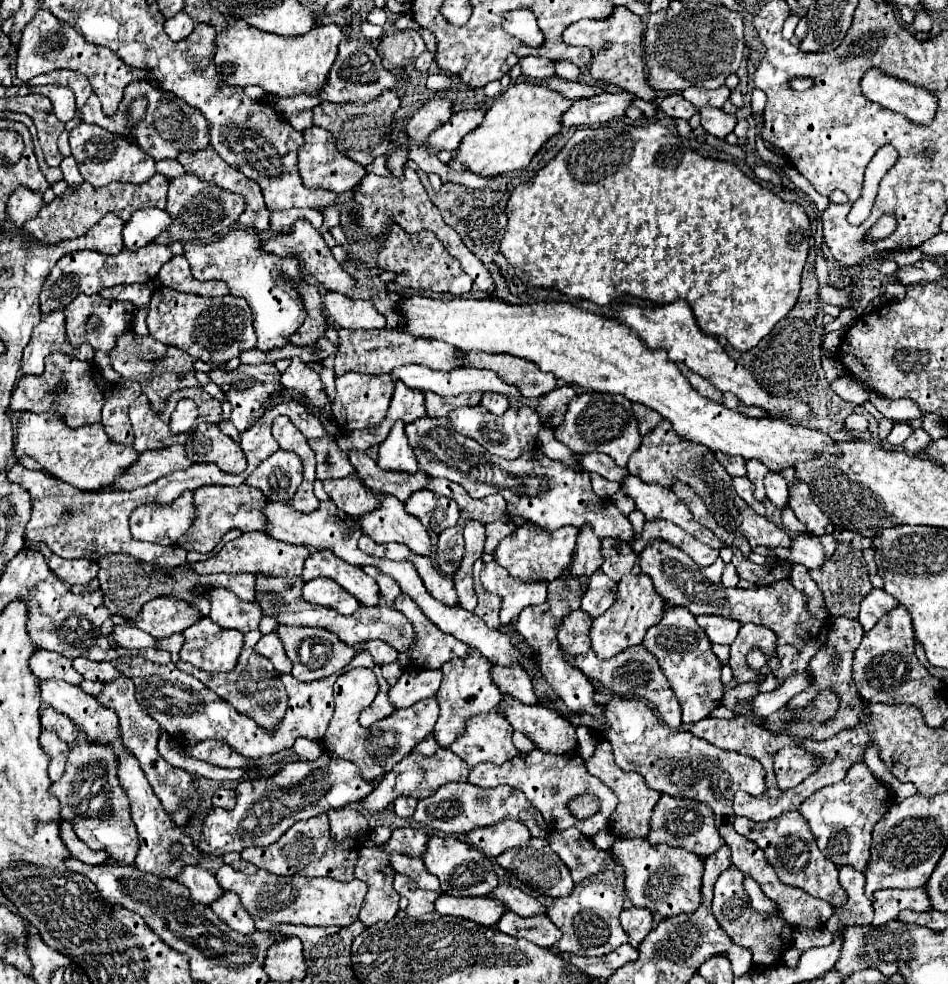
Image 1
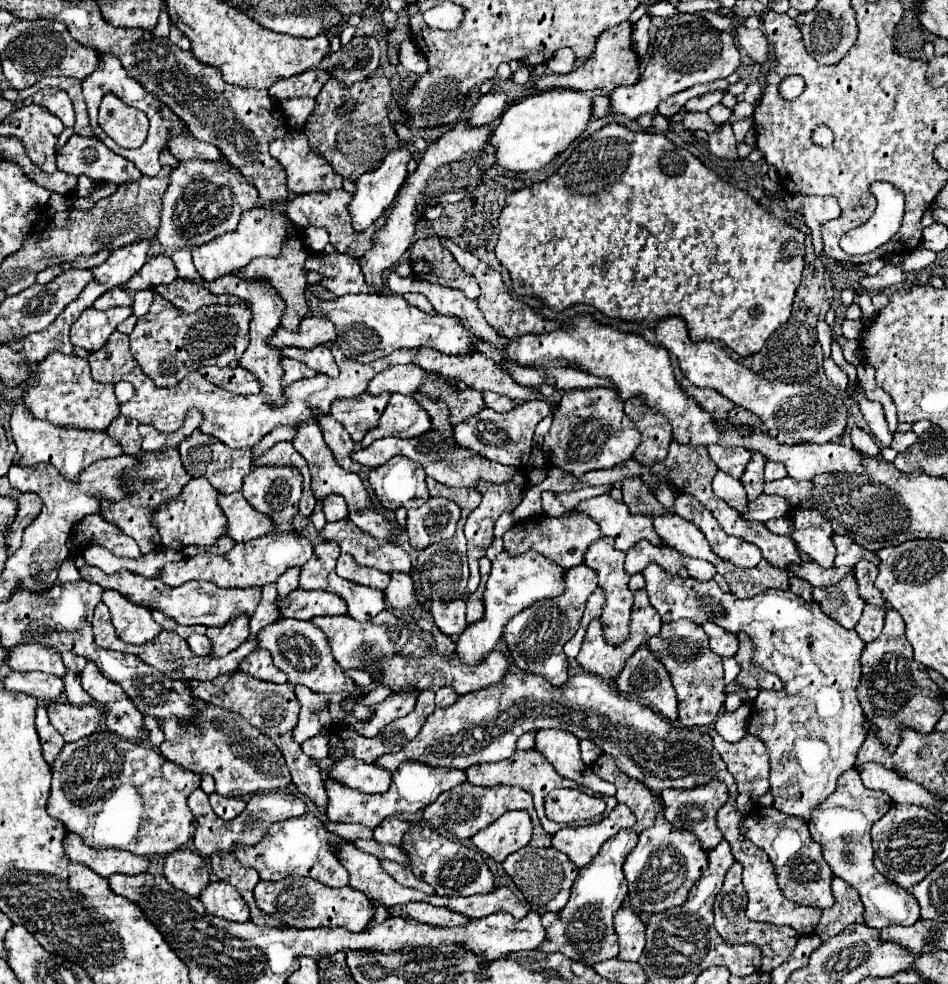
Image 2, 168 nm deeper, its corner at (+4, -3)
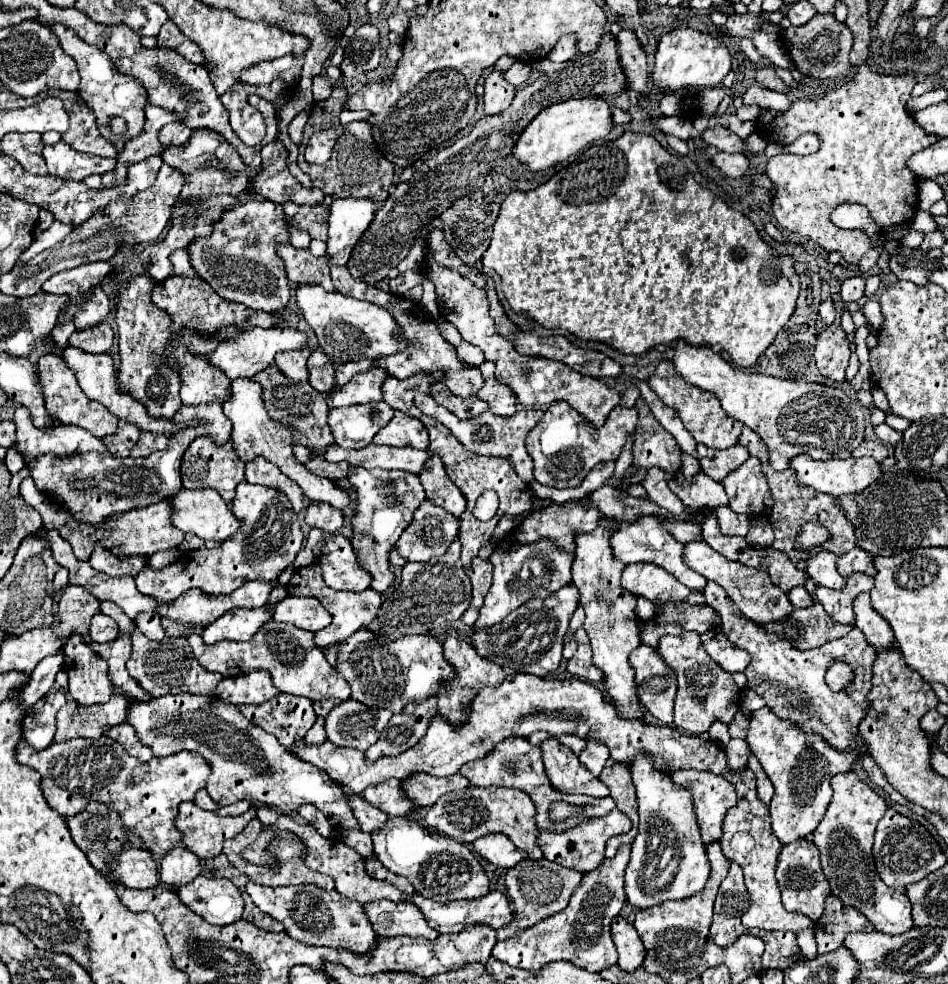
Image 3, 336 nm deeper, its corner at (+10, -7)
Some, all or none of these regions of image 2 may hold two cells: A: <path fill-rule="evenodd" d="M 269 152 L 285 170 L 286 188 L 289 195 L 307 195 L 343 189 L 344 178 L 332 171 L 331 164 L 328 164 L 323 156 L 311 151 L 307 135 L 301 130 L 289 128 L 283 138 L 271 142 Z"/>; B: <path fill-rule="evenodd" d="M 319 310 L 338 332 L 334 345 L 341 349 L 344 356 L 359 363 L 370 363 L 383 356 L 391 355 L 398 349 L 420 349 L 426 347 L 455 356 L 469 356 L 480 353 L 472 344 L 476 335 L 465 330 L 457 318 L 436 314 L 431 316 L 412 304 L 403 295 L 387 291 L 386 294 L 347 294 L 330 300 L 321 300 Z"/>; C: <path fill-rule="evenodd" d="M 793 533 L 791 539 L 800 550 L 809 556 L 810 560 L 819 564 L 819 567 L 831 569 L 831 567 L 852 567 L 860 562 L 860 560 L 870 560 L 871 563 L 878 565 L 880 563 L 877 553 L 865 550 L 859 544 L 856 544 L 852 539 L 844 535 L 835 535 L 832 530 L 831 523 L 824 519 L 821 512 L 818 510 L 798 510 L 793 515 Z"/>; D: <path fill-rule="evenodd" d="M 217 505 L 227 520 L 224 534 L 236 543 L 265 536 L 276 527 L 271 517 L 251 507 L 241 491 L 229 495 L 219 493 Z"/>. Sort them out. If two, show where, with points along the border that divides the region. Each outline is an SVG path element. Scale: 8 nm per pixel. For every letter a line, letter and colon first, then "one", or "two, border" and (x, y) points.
A: one
B: one
C: two, border (834, 534), (831, 537), (835, 548), (834, 566)
D: one

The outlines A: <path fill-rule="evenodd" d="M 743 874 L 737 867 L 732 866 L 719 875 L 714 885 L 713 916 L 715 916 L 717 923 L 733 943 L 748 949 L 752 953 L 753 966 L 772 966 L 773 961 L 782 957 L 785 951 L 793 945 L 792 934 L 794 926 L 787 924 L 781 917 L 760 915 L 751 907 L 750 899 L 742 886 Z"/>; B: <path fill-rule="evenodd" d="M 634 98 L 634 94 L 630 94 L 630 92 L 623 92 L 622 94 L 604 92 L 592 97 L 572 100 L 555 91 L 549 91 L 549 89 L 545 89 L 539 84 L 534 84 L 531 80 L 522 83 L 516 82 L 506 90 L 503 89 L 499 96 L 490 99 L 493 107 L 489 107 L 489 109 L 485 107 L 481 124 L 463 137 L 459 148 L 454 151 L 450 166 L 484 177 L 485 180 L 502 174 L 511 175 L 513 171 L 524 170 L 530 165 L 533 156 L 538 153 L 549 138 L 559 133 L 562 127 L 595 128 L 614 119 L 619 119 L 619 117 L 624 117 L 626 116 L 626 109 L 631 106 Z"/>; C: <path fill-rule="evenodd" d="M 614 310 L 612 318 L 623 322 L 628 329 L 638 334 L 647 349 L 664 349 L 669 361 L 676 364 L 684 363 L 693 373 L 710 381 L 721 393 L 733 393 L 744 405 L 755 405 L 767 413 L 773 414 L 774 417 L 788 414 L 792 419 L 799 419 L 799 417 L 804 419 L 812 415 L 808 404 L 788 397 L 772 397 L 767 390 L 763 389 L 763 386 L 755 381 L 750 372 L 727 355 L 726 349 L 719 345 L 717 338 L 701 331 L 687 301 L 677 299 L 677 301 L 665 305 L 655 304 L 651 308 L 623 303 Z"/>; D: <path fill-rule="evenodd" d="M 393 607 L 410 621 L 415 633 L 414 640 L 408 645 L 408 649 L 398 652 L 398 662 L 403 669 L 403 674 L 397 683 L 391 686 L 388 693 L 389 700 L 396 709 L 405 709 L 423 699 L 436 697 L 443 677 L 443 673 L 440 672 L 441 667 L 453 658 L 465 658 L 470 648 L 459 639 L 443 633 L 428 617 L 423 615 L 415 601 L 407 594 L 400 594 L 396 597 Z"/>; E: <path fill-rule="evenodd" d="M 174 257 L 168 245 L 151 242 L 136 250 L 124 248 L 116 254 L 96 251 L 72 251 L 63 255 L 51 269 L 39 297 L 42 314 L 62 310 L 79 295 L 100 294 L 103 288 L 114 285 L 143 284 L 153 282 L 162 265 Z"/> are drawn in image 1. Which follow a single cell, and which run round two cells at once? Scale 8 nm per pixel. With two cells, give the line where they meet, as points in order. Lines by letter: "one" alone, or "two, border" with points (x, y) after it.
A: one
B: two, border (572, 100), (570, 107), (560, 117), (560, 124), (562, 126)
C: one
D: two, border (403, 670), (417, 668), (439, 670)
E: one

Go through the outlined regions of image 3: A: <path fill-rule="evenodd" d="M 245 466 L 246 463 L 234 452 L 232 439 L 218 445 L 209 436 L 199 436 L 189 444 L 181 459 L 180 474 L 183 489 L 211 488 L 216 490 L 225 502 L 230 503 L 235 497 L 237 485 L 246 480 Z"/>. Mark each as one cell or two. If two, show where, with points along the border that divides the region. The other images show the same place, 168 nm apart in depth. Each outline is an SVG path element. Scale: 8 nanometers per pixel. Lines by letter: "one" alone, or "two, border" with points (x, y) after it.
A: one

